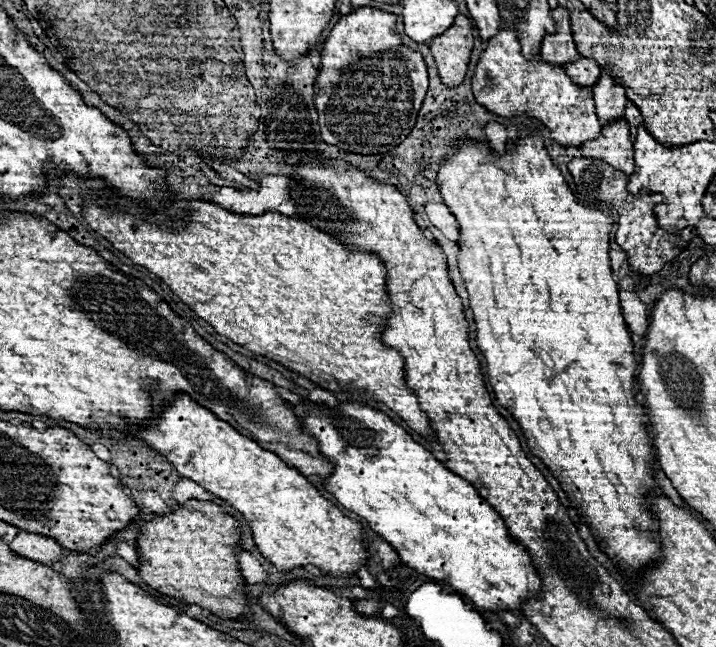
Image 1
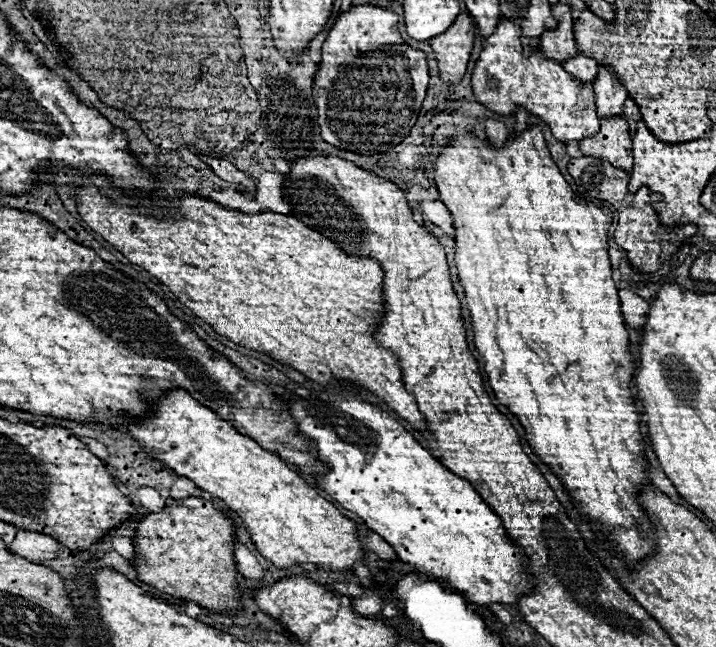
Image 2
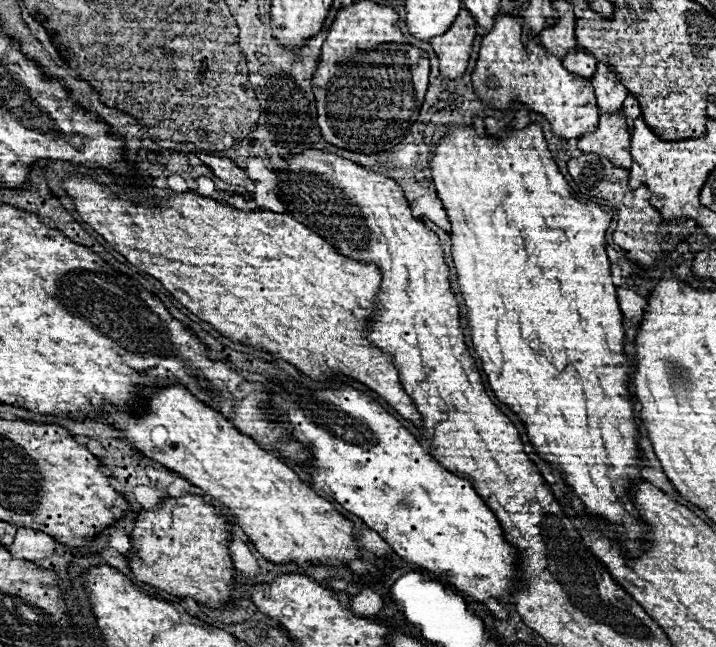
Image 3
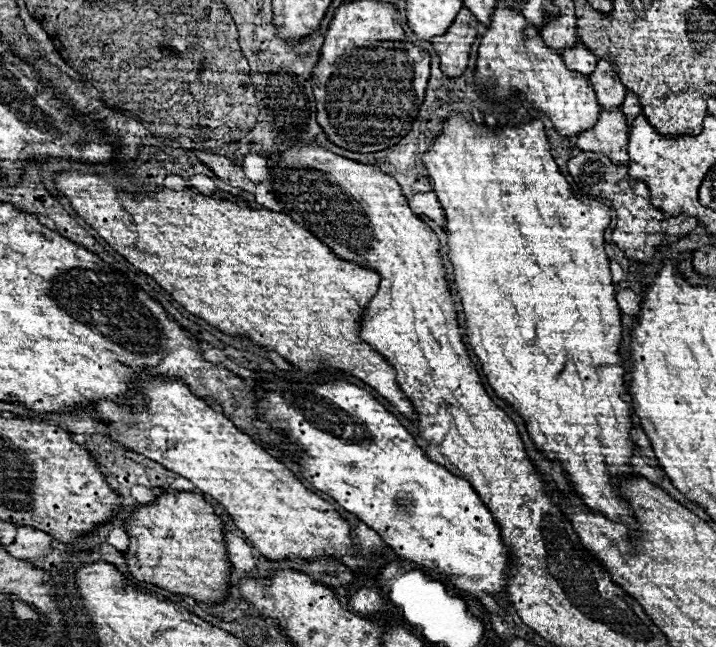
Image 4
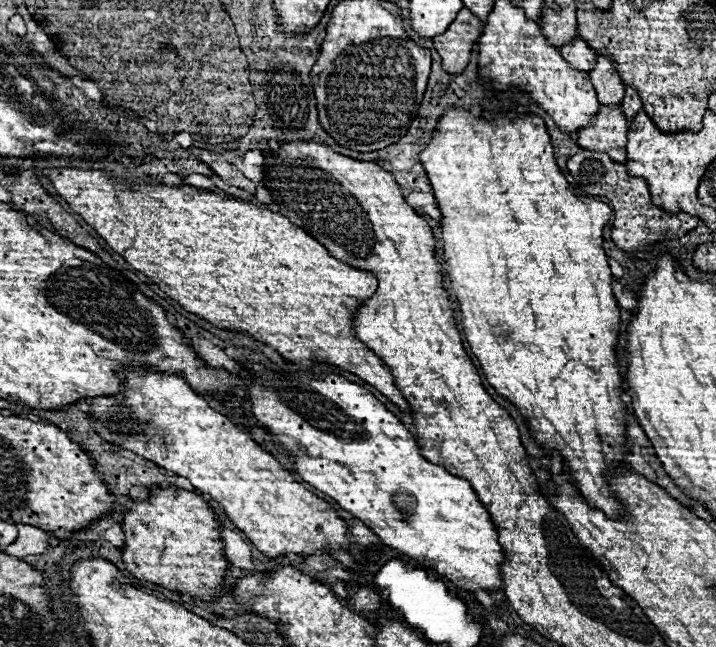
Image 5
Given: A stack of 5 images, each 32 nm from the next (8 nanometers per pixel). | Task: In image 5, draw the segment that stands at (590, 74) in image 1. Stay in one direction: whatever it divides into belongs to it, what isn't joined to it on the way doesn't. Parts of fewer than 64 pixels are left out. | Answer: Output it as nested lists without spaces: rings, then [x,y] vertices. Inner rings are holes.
[[[576,38],[576,40],[568,42],[568,44],[564,44],[560,48],[560,52],[578,70],[590,72],[594,68],[594,64],[596,64],[596,52],[582,38]]]

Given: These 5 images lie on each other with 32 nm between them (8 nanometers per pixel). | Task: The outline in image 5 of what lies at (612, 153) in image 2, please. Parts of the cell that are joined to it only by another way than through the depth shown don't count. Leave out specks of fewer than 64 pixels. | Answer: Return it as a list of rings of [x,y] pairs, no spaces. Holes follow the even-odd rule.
[[[600,106],[590,126],[578,130],[578,144],[586,150],[606,152],[614,162],[626,162],[628,120],[620,106]]]

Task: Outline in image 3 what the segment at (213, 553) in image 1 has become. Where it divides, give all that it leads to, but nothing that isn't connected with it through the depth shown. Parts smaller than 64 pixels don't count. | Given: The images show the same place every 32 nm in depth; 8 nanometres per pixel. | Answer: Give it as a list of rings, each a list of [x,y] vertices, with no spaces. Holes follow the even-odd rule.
[[[166,496],[156,510],[140,510],[130,532],[132,550],[128,566],[146,584],[162,588],[180,598],[194,598],[208,608],[226,606],[232,600],[234,566],[228,552],[228,522],[214,512],[202,496]]]

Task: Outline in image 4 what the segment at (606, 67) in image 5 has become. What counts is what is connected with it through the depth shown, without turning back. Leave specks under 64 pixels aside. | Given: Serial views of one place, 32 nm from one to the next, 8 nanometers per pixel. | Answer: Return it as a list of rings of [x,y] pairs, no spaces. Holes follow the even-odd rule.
[[[600,58],[596,64],[596,70],[590,74],[590,82],[596,90],[596,98],[602,108],[606,108],[606,110],[620,108],[620,104],[624,102],[626,86],[622,86],[622,82],[610,62]]]

